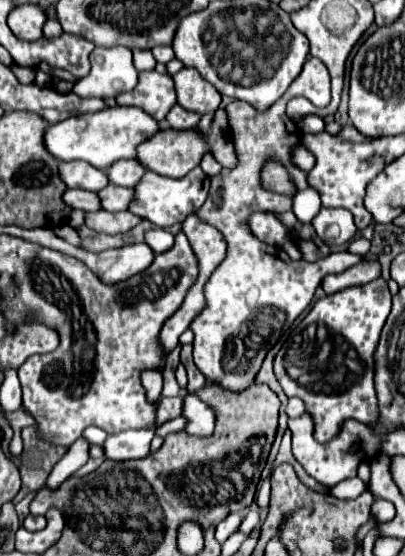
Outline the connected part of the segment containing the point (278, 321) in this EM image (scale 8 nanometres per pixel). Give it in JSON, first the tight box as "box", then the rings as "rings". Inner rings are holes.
{"box":[190,59,362,391],"rings":[[[308,59],[302,67],[300,77],[288,87],[288,91],[266,111],[256,111],[254,107],[250,107],[244,101],[232,101],[226,105],[226,113],[228,113],[228,131],[230,131],[230,139],[234,143],[236,149],[236,167],[234,169],[222,169],[218,175],[210,177],[210,193],[206,203],[196,211],[196,217],[202,219],[204,223],[216,227],[224,239],[226,239],[226,257],[224,261],[214,269],[214,273],[210,275],[208,283],[204,285],[204,299],[206,305],[204,309],[192,319],[190,329],[194,333],[194,363],[196,367],[206,375],[208,381],[218,381],[222,387],[232,389],[232,391],[242,391],[246,389],[254,377],[256,377],[256,365],[262,365],[262,359],[266,357],[266,351],[280,339],[280,335],[290,329],[290,325],[294,323],[294,319],[310,305],[316,287],[320,285],[320,281],[324,279],[324,275],[328,273],[340,273],[356,263],[362,261],[360,255],[352,255],[348,251],[332,251],[328,257],[322,257],[318,261],[294,261],[290,259],[284,249],[280,247],[272,247],[266,243],[260,243],[252,231],[248,229],[248,219],[252,213],[257,211],[283,213],[290,211],[290,199],[284,195],[272,195],[268,191],[264,191],[260,187],[260,179],[258,173],[262,169],[262,163],[268,157],[274,157],[278,161],[282,161],[286,165],[294,184],[298,190],[308,189],[308,173],[300,169],[296,169],[292,163],[292,151],[298,147],[300,143],[300,135],[296,125],[292,125],[292,119],[288,119],[286,111],[286,103],[292,97],[306,97],[310,99],[313,105],[322,108],[330,103],[330,75],[328,69],[324,67],[324,63],[320,63],[320,59]],[[264,307],[268,307],[268,323],[254,323],[254,315],[258,315]]]}

